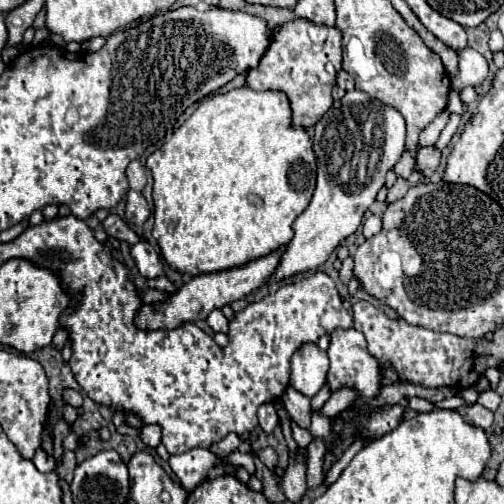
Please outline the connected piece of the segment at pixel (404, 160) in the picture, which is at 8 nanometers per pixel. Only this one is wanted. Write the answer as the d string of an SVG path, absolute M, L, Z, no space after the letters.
M405 152L397 166L393 166L393 172L399 176L399 178L407 178L411 172L413 172L413 166L415 166L415 152Z

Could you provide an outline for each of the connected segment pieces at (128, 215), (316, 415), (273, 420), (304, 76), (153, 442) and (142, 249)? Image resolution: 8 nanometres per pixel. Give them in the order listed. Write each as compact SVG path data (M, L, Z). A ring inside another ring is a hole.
M129 190L127 192L127 208L125 208L125 220L131 226L143 226L145 220L149 218L151 208L147 204L147 200L143 198L141 192Z
M319 411L312 413L309 431L313 437L327 439L332 430L330 418L323 416Z
M273 402L263 404L263 406L259 408L257 416L259 416L259 426L263 428L263 432L265 432L267 436L279 426L279 416L277 416L277 412L275 412L275 404L273 404Z
M295 18L271 30L269 50L265 50L257 68L247 70L245 80L253 90L285 92L293 110L293 126L311 128L333 104L331 90L335 86L335 74L341 70L341 58L343 50L339 28Z
M143 426L143 430L141 430L141 440L143 440L149 448L157 448L157 444L161 442L161 426Z
M139 240L131 246L133 262L143 278L157 278L163 276L163 264L155 252L155 248L147 240Z

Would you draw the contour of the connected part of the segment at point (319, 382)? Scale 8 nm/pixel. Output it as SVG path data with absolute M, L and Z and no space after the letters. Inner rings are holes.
M303 344L291 358L291 386L307 398L313 398L325 384L329 370L327 352L317 344Z

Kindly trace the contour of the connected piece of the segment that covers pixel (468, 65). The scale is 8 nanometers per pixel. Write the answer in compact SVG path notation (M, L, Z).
M473 48L459 50L457 54L459 54L459 76L451 78L453 90L459 92L461 88L483 84L483 80L489 74L487 60L477 50L473 50Z

